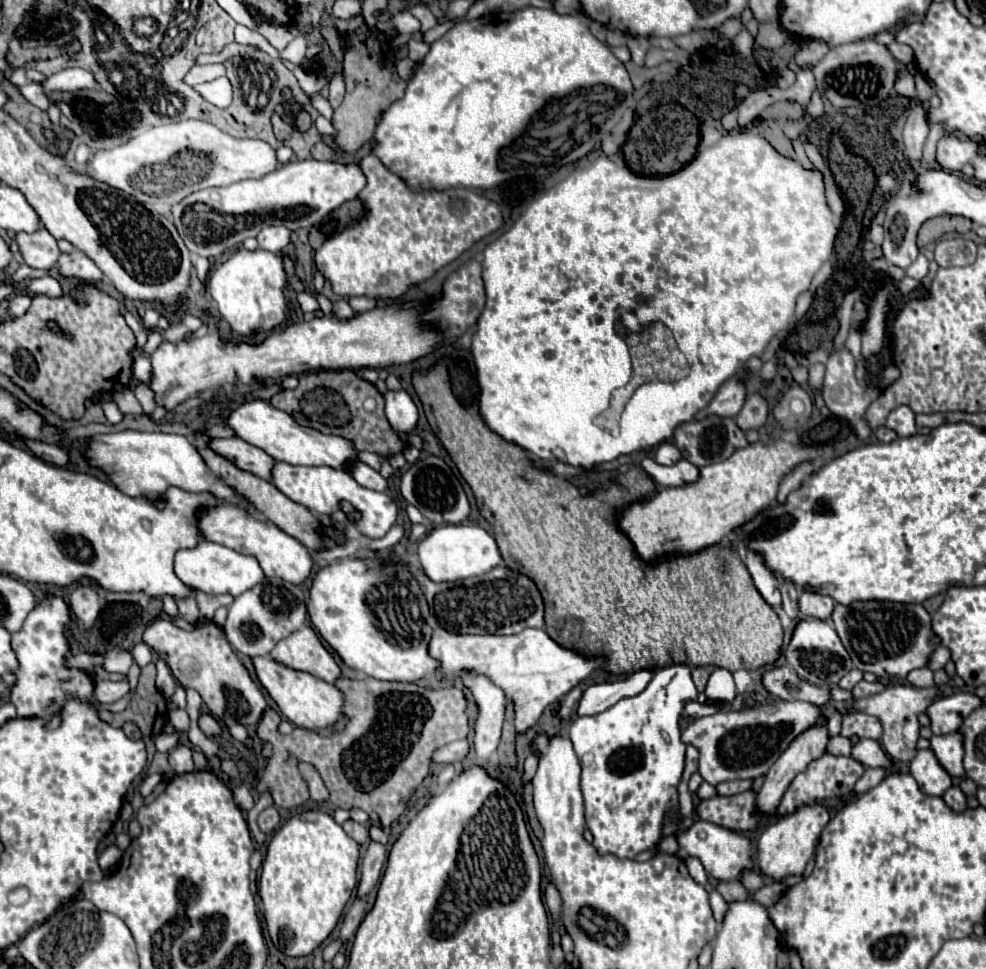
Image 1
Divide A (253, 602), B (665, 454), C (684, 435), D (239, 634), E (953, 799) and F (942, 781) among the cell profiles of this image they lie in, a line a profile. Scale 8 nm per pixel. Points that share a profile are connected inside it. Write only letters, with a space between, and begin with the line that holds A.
A D
B
C
E
F

